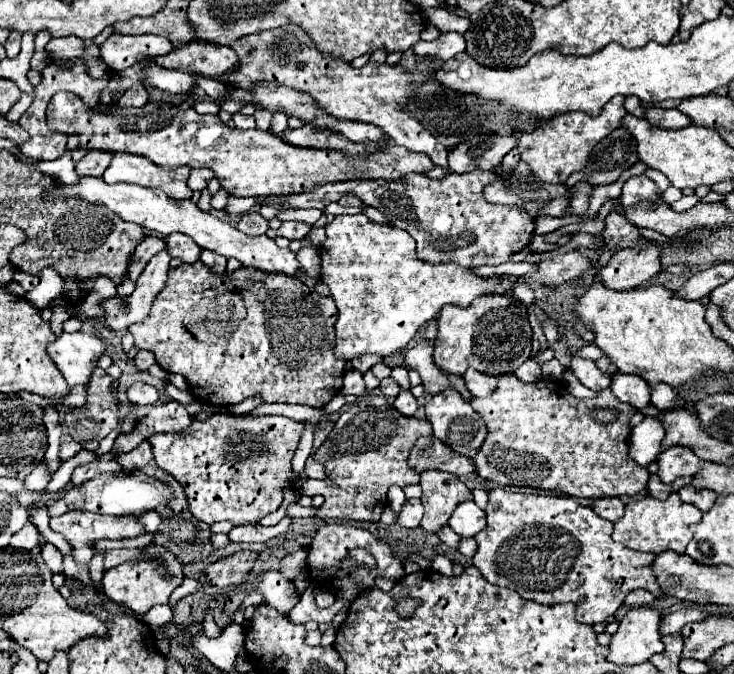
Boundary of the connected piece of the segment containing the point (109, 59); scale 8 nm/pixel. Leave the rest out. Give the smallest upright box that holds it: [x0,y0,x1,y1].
[100,34,174,72]

